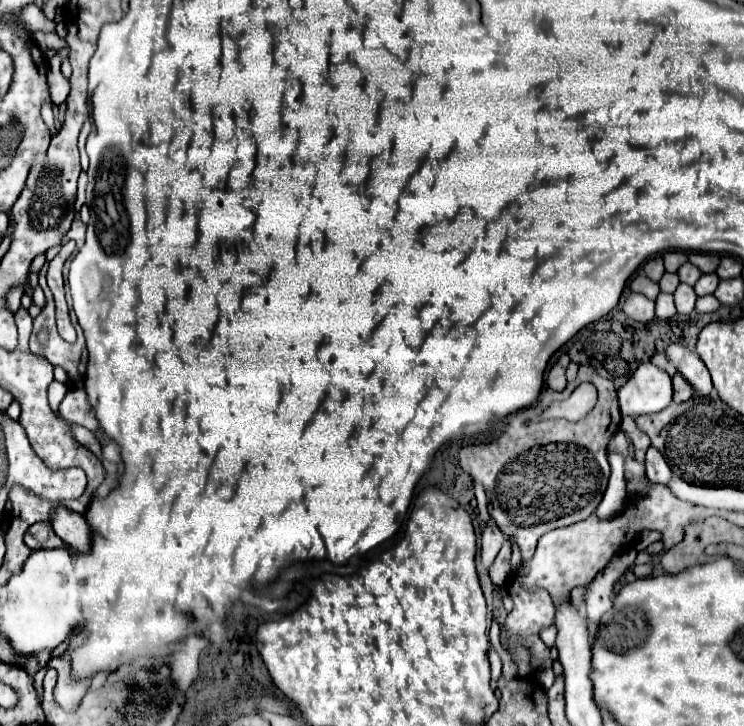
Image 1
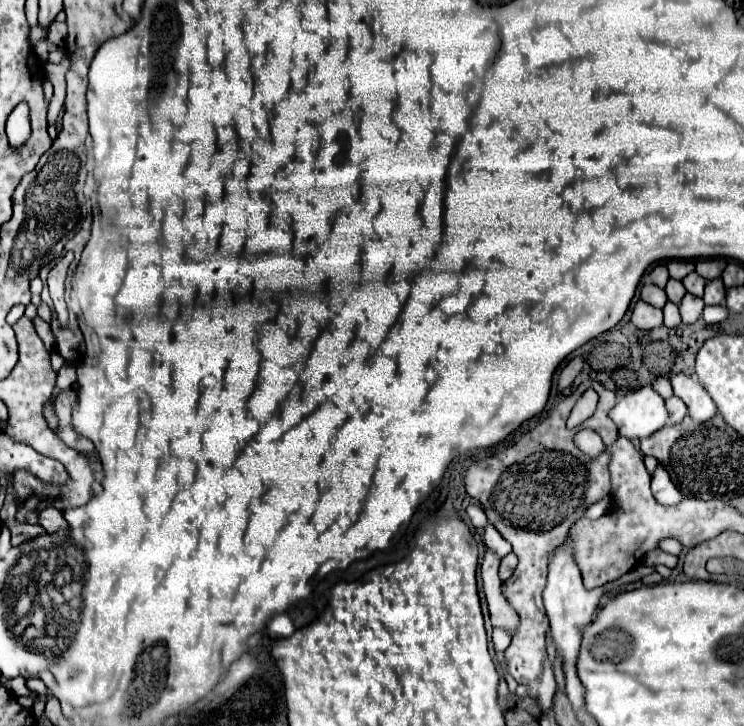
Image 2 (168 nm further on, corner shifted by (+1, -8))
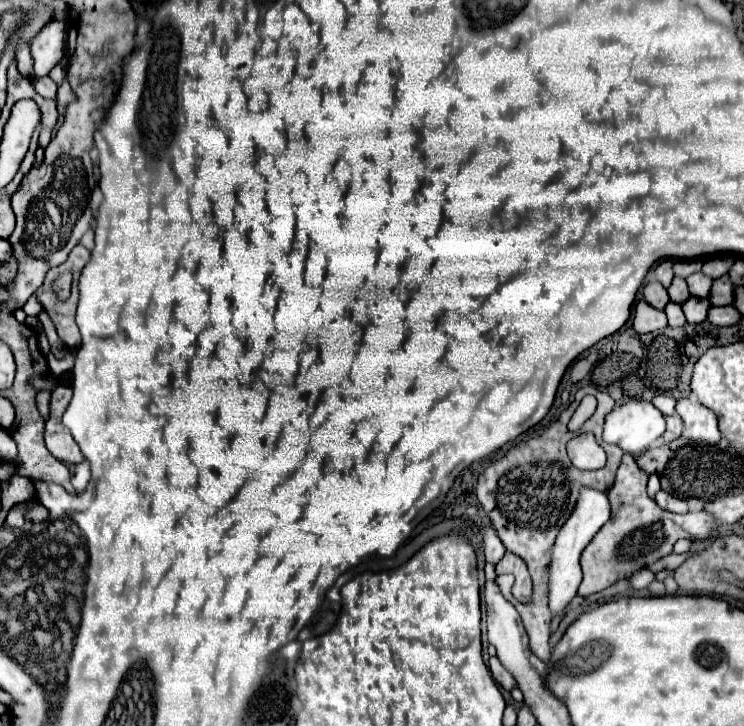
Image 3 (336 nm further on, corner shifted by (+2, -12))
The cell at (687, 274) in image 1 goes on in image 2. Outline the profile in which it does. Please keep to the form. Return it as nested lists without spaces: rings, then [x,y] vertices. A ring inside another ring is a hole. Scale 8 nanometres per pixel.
[[[691,272],[689,276],[685,276],[685,280],[681,280],[683,286],[687,288],[689,294],[693,296],[703,296],[703,286],[705,286],[705,280],[697,274],[697,272]]]

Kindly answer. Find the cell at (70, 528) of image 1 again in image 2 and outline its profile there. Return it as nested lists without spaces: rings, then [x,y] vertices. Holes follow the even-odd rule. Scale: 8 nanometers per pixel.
[[[45,508],[41,514],[39,514],[39,524],[45,528],[47,534],[55,534],[59,530],[69,530],[69,524],[67,520],[63,518],[63,512],[59,512],[57,508]]]

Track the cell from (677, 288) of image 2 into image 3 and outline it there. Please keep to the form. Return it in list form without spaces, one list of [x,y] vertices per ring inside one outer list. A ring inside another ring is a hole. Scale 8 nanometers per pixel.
[[[674,278],[672,280],[672,286],[668,288],[668,294],[670,294],[670,300],[676,302],[676,304],[684,304],[688,298],[690,298],[690,292],[688,292],[688,286],[686,286],[686,280],[684,278]]]

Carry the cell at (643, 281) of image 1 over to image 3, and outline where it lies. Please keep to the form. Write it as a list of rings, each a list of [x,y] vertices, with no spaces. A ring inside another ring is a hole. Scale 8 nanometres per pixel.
[[[648,282],[648,284],[644,286],[642,294],[644,294],[644,300],[646,300],[648,304],[652,304],[654,308],[658,308],[658,310],[664,310],[664,306],[670,302],[668,292],[666,292],[666,288],[664,288],[660,282]]]

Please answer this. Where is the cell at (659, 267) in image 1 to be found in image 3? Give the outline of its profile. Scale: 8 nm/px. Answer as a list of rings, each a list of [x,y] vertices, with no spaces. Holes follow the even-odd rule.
[[[662,260],[656,268],[654,268],[654,276],[656,276],[656,280],[658,282],[662,282],[666,288],[670,286],[670,282],[672,282],[672,278],[674,278],[674,272],[672,272],[672,260]]]

